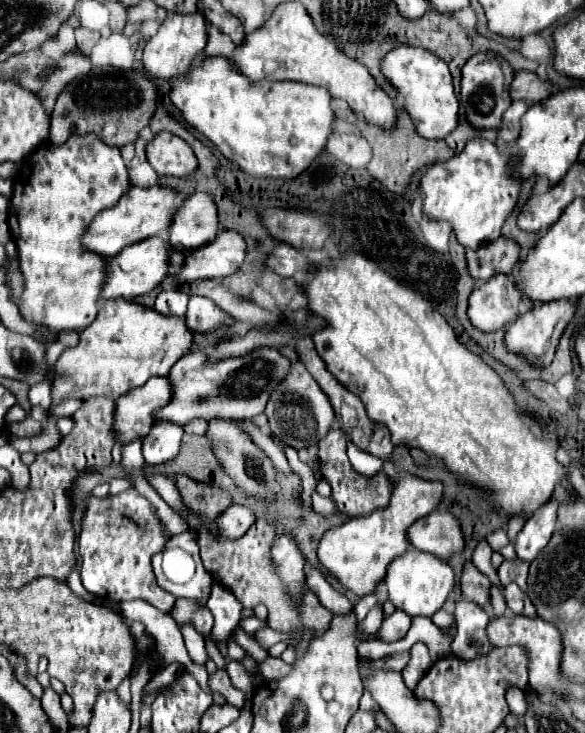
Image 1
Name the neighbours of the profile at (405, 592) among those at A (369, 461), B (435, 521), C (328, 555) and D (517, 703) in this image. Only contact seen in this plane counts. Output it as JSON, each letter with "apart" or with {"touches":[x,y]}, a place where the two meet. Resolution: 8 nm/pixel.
{"A":"apart","B":{"touches":[429,553]},"C":{"touches":[393,560]},"D":"apart"}

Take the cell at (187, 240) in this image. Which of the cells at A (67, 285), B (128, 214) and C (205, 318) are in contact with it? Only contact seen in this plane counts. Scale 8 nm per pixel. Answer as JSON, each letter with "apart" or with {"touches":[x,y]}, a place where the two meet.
{"A":"apart","B":{"touches":[171,224]},"C":"apart"}

